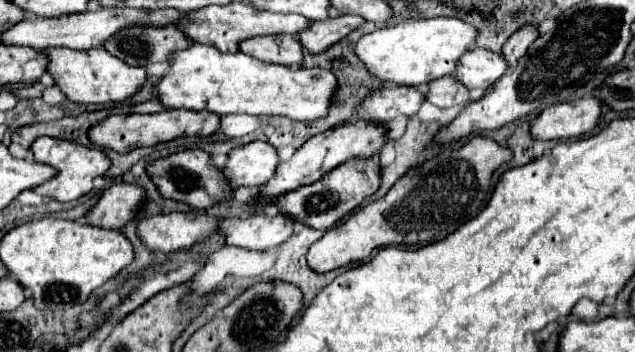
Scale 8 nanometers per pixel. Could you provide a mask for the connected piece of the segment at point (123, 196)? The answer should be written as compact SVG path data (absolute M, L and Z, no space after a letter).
M114 184L102 192L96 206L92 206L84 218L90 226L120 230L132 220L144 202L144 188L136 184Z

